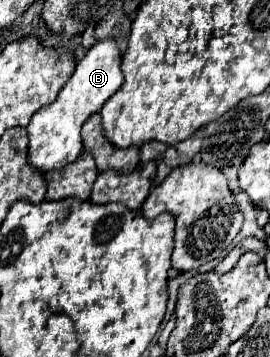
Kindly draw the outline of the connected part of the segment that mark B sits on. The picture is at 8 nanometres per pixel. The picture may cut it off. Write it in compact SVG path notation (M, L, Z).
M104 39L98 41L82 61L78 61L72 77L66 81L62 91L58 93L56 101L48 107L42 107L36 111L26 127L28 131L28 163L46 173L46 171L56 171L72 163L80 151L82 151L82 139L80 139L80 129L84 121L102 109L102 105L120 89L124 81L122 69L120 69L120 51L114 41Z

